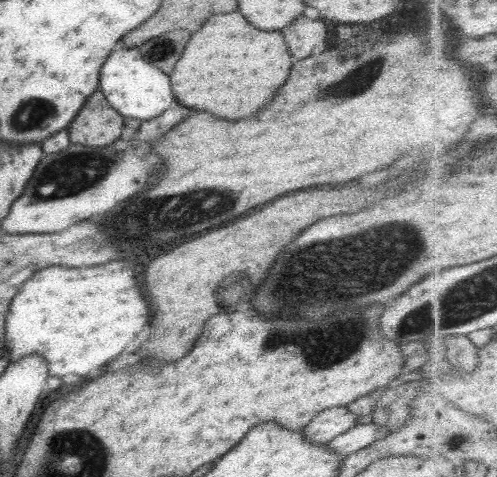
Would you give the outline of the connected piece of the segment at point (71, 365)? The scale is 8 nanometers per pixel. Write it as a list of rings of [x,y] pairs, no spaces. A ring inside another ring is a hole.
[[[107,262],[91,268],[65,268],[49,266],[35,272],[29,280],[21,283],[21,290],[9,304],[9,314],[4,318],[4,336],[9,363],[37,354],[47,362],[49,376],[61,378],[65,374],[85,374],[93,368],[101,368],[107,360],[121,354],[123,346],[135,338],[135,334],[147,322],[147,306],[135,286],[135,274],[131,262]]]

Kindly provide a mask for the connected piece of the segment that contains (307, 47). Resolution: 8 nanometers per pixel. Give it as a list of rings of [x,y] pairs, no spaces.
[[[299,16],[299,18],[295,18],[295,22],[285,26],[281,30],[281,34],[285,38],[285,44],[289,46],[289,54],[295,56],[297,60],[301,60],[301,58],[311,55],[315,44],[321,48],[324,47],[327,28],[319,20],[309,20],[305,16]]]

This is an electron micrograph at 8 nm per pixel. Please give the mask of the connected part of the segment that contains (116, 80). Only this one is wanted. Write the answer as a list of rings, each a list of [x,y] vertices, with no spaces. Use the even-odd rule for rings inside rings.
[[[125,48],[125,50],[111,51],[105,64],[99,72],[99,92],[113,110],[120,114],[126,122],[137,122],[155,118],[173,102],[173,92],[169,86],[169,78],[153,67],[151,62],[141,58],[138,48]]]

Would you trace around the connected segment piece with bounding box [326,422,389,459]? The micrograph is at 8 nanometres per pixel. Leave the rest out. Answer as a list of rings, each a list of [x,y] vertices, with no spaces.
[[[373,422],[356,423],[349,430],[335,435],[326,444],[329,450],[333,450],[342,459],[356,450],[361,450],[364,446],[369,446],[372,442],[385,438],[388,433],[389,430],[385,426],[377,426]]]

